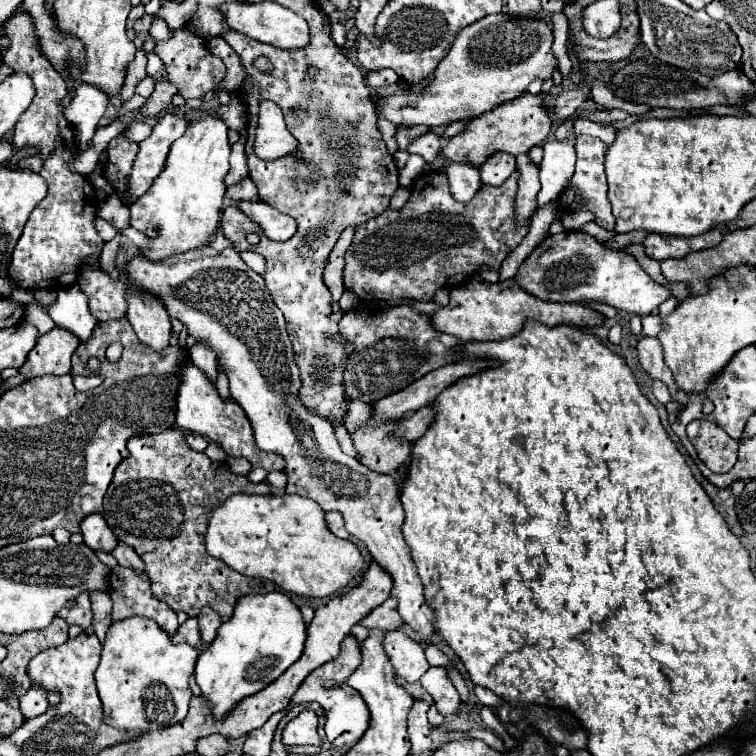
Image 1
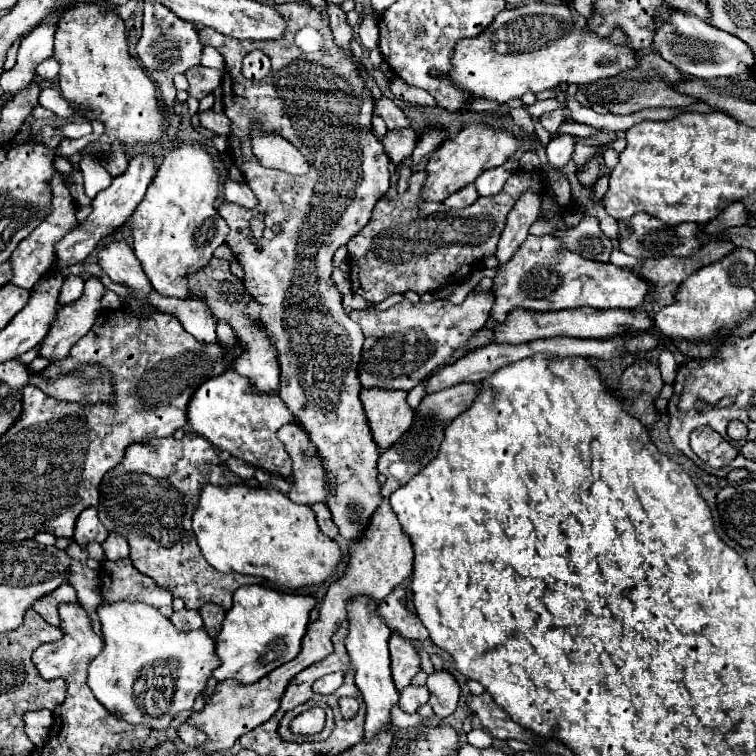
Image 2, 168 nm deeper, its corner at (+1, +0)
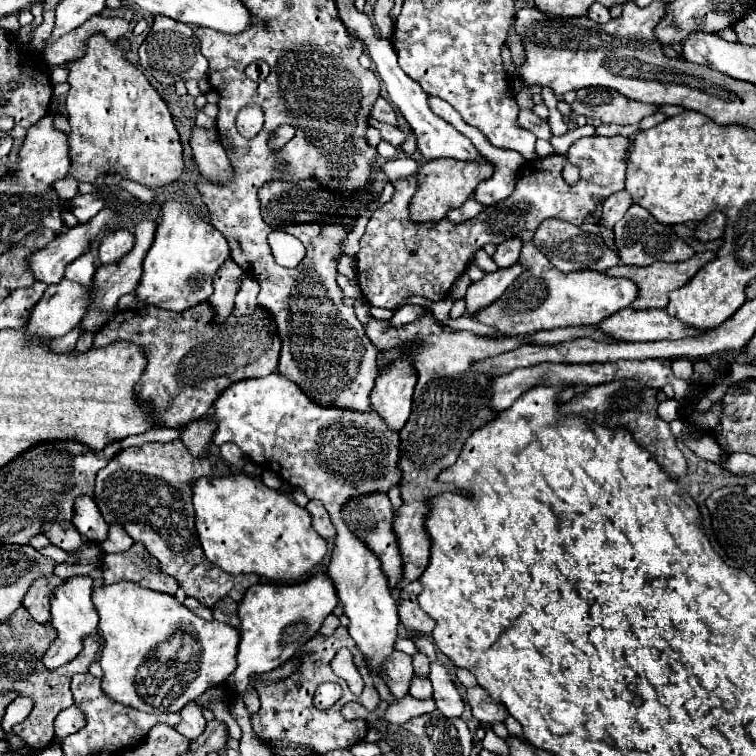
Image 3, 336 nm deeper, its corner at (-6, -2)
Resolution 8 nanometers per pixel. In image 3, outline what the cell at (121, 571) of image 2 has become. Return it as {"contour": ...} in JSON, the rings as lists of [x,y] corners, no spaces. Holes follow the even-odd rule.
{"contour":[[[135,542],[129,550],[103,556],[103,580],[115,584],[121,580],[133,580],[143,588],[153,588],[165,594],[175,594],[177,580],[159,570],[159,562],[147,554],[141,542]]]}

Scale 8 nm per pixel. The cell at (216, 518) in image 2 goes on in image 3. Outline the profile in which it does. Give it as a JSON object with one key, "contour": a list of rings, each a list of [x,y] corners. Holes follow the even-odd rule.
{"contour":[[[243,472],[229,474],[223,478],[199,478],[195,480],[193,490],[193,508],[195,508],[195,528],[201,540],[201,548],[209,562],[219,566],[229,574],[257,574],[273,582],[301,582],[311,574],[311,570],[327,554],[327,542],[315,534],[311,528],[311,516],[305,508],[279,494],[273,488],[267,488],[261,480],[251,478]]]}

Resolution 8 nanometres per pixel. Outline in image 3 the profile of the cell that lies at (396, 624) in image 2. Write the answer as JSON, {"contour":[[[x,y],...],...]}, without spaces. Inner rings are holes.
{"contour":[[[415,580],[409,584],[409,588],[413,588],[413,590],[405,588],[399,594],[399,618],[405,624],[405,628],[409,628],[417,634],[431,634],[435,628],[435,620],[429,614],[425,614],[417,602],[417,596],[423,590],[421,582]]]}

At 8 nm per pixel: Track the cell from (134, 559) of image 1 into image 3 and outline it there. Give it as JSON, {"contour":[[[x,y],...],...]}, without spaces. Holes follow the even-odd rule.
{"contour":[[[111,524],[109,526],[109,536],[107,540],[101,544],[101,548],[105,552],[125,552],[133,546],[133,540],[131,536],[119,526],[119,524]]]}

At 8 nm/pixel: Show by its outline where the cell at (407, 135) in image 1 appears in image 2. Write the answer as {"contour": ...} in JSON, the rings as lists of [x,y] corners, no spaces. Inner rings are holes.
{"contour":[[[382,98],[376,102],[376,110],[378,116],[384,118],[388,130],[398,130],[398,128],[410,128],[410,120],[404,114],[404,110],[390,98]]]}

